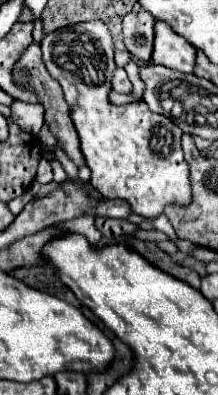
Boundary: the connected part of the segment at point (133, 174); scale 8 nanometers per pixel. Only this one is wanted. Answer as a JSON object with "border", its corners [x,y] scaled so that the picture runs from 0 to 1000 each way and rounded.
{"border":[[[376,56],[211,86],[193,106],[202,162],[275,203],[294,248],[330,273],[330,304],[367,344],[367,380],[413,425],[413,466],[477,501],[550,501],[651,552],[725,552],[771,516],[881,511],[872,425],[826,375],[835,329],[734,289],[697,289],[661,258],[523,268],[495,258],[523,162],[523,106],[477,56]]]}

